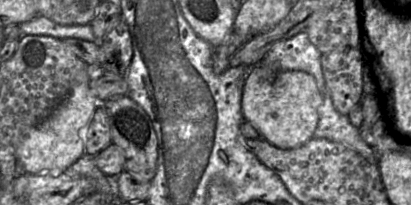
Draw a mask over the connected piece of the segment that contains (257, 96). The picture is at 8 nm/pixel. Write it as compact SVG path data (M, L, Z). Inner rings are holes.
M254 65L251 69L249 74L246 77L243 92L242 92L242 99L241 99L241 107L242 107L242 114L243 118L249 121L260 133L261 137L265 140L269 141L276 147L282 149L292 149L299 147L313 138L313 133L317 127L318 119L319 119L319 108L322 104L323 98L322 95L317 87L315 78L301 70L280 70L275 72L275 70L271 70L270 68L264 68L260 65Z

